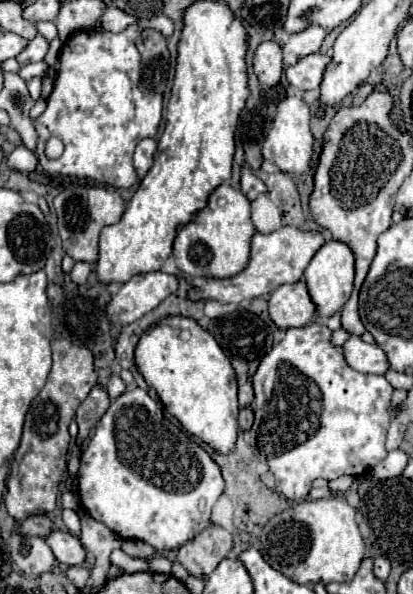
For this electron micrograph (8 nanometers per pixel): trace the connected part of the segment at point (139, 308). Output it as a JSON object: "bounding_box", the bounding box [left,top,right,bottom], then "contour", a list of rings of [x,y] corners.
{"bounding_box":[107,271,179,325],"contour":[[[163,271],[133,275],[109,301],[107,317],[115,325],[133,323],[153,311],[165,297],[175,293],[177,287],[179,279]]]}

